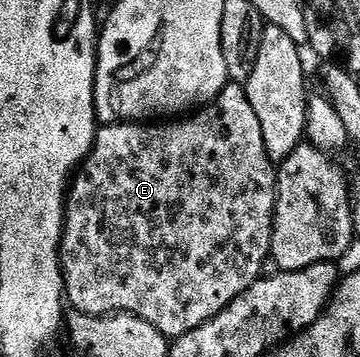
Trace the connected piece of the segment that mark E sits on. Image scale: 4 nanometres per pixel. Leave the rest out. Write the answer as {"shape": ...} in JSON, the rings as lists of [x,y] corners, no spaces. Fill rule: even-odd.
{"shape":[[[229,84],[213,102],[201,106],[187,116],[175,120],[160,120],[155,124],[117,122],[97,129],[96,139],[87,160],[81,162],[68,188],[64,207],[64,235],[60,241],[60,267],[64,270],[64,293],[69,307],[77,314],[102,316],[103,314],[133,314],[158,328],[169,340],[186,336],[214,316],[221,314],[246,288],[256,283],[265,273],[264,261],[272,252],[272,222],[276,218],[277,167],[266,152],[262,140],[262,124],[250,108],[243,85]]]}

